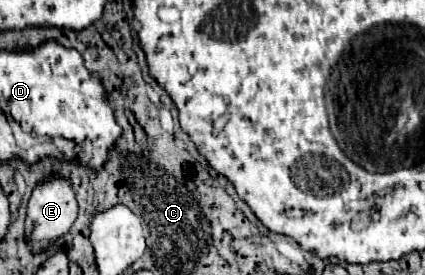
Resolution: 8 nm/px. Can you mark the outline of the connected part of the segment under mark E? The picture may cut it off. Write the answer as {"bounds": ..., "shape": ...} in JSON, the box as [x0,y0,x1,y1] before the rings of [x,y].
{"bounds":[25,173,79,251],"shape":[[[51,173],[51,177],[47,181],[37,183],[37,187],[33,189],[31,199],[29,199],[27,219],[25,219],[25,231],[27,231],[27,237],[33,245],[33,249],[35,251],[47,249],[57,237],[65,235],[71,229],[71,225],[75,223],[77,213],[79,213],[77,197],[75,197],[75,191],[73,191],[73,185],[69,179],[61,177],[59,173]]]}

